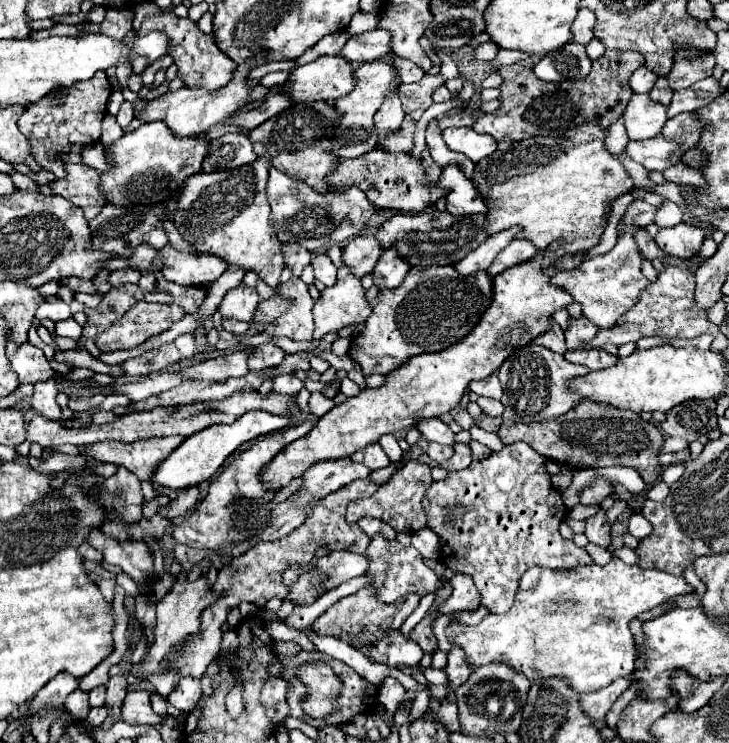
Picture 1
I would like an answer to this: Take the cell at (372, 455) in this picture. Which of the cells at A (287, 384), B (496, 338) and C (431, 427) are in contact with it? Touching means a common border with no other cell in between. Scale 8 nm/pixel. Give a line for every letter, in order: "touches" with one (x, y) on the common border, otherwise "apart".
A: apart
B: touches (362, 448)
C: apart

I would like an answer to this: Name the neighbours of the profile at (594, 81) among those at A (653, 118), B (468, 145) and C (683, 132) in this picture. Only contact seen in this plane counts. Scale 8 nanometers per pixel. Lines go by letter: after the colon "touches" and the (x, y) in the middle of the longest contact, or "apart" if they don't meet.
A: touches (627, 102)
B: touches (474, 130)
C: apart

